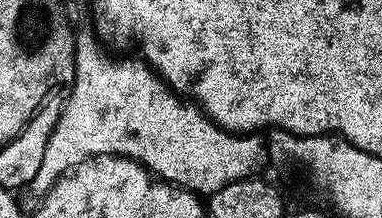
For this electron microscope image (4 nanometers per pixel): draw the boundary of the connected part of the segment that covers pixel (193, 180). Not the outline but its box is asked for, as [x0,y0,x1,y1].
[28,32,268,199]

